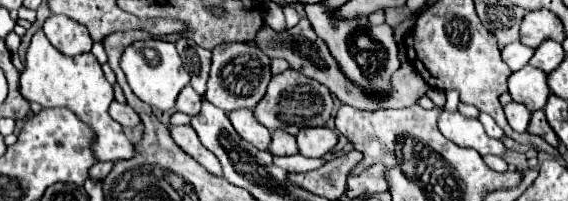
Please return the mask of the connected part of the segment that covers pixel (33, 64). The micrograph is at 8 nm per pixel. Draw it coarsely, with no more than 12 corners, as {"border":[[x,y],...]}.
{"border":[[39,29],[21,95],[71,109],[97,161],[133,157],[93,53],[67,57]]}

